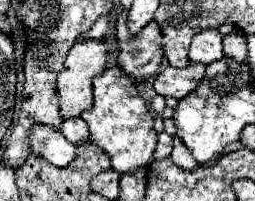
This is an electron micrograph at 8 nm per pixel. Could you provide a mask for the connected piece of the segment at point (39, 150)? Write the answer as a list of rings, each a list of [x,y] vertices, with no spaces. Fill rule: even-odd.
[[[33,126],[29,132],[29,150],[59,168],[67,166],[75,156],[73,144],[51,126]]]

